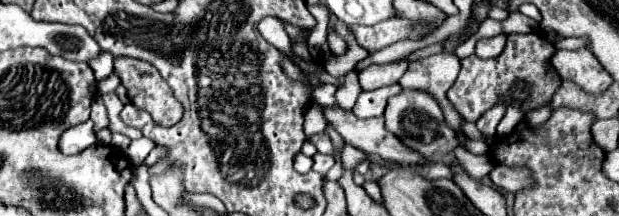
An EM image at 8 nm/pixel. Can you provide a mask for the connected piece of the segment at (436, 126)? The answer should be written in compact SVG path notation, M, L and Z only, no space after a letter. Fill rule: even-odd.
M403 90L399 96L389 98L387 108L385 108L385 126L407 148L413 148L413 150L421 152L421 156L425 156L427 160L433 158L433 154L449 154L457 146L455 132L447 126L439 104L425 92Z

